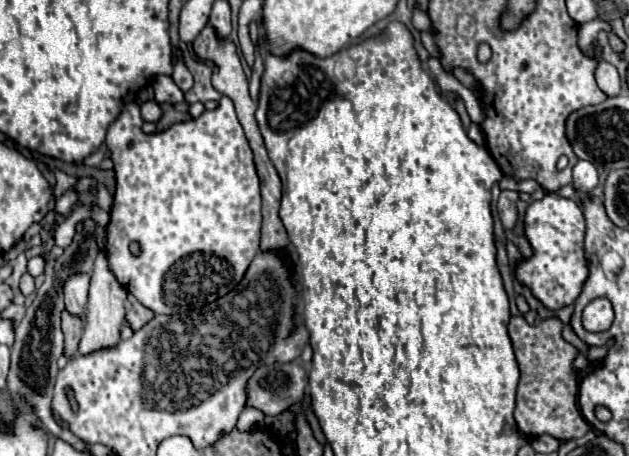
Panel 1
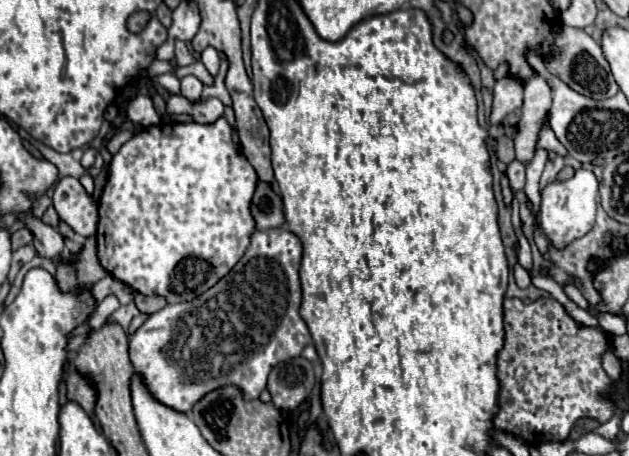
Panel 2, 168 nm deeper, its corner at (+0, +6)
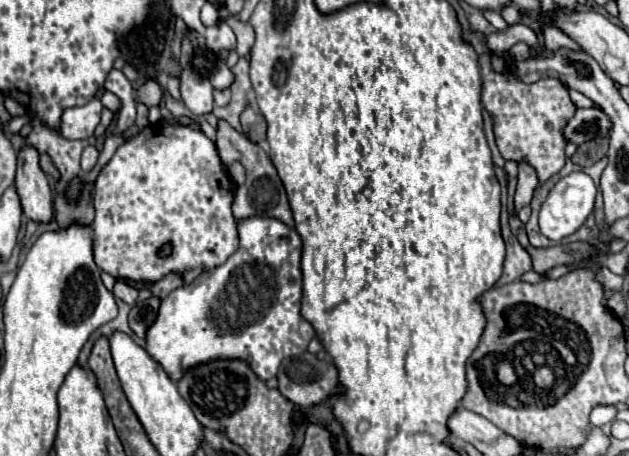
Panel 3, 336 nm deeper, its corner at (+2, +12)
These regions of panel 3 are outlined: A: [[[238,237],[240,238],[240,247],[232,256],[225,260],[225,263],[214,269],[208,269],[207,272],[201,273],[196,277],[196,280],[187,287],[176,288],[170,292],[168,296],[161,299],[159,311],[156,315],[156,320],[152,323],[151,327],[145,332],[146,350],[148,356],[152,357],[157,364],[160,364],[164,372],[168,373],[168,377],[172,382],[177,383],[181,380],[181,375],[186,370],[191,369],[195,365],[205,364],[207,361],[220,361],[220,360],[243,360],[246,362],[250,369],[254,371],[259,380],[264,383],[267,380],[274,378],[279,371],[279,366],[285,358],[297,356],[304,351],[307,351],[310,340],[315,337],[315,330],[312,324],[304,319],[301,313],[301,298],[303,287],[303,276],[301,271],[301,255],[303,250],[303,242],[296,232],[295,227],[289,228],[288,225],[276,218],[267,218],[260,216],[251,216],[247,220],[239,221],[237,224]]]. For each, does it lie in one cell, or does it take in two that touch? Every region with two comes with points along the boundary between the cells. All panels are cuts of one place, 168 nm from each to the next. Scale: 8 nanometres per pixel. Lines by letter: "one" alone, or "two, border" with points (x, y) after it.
A: one

